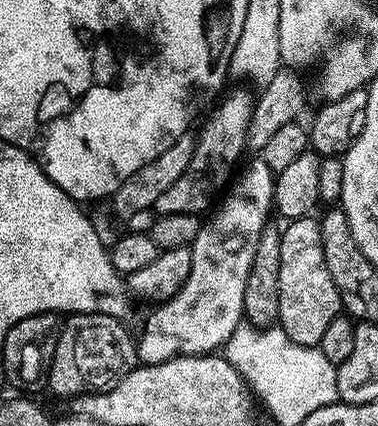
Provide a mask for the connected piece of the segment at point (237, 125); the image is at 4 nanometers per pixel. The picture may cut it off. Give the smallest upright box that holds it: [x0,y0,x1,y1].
[154,91,254,216]

